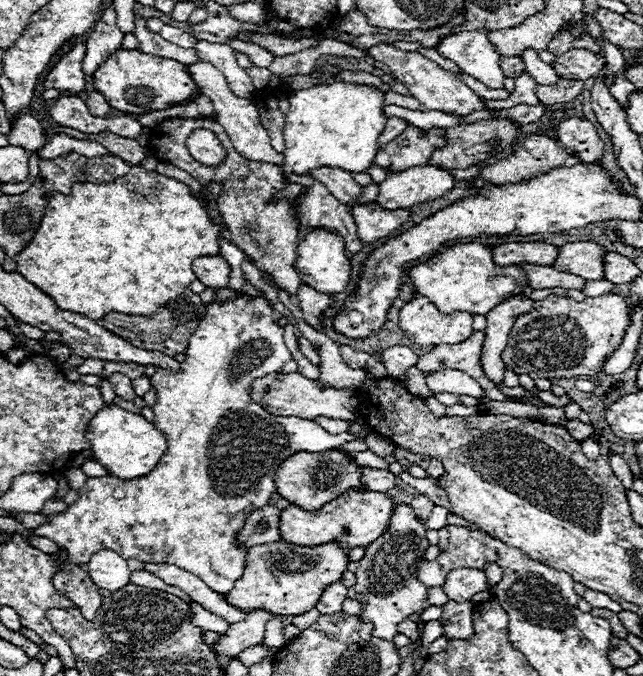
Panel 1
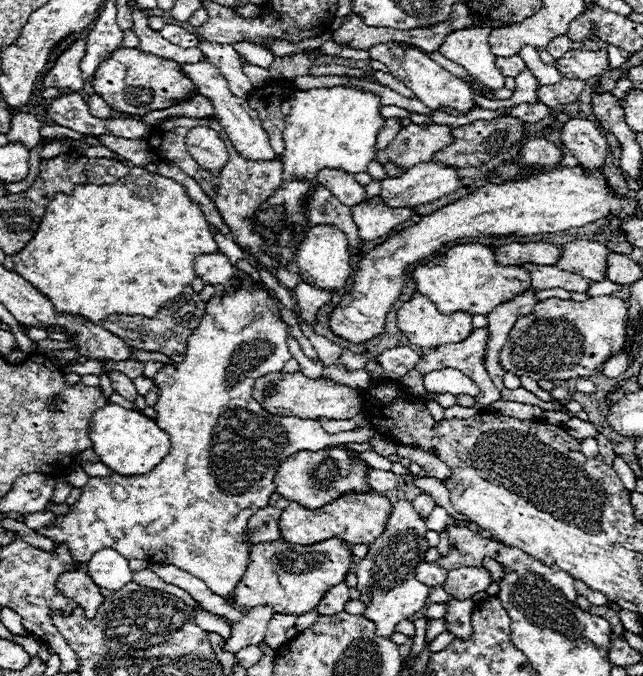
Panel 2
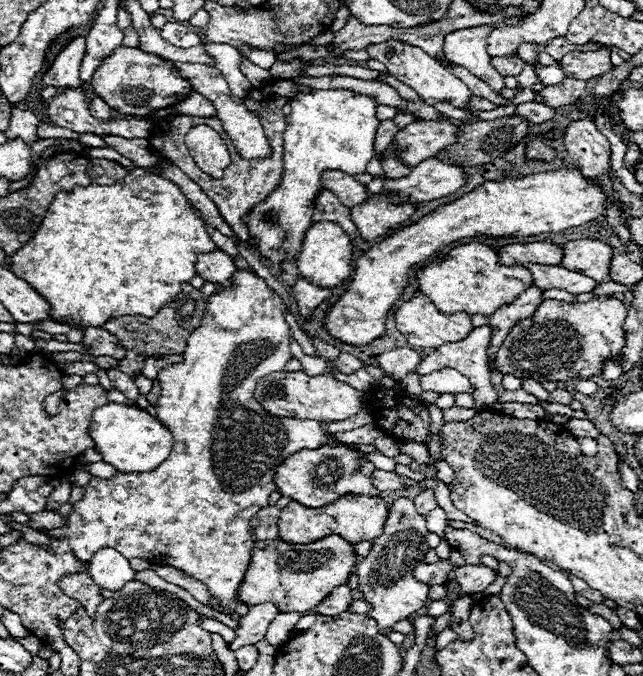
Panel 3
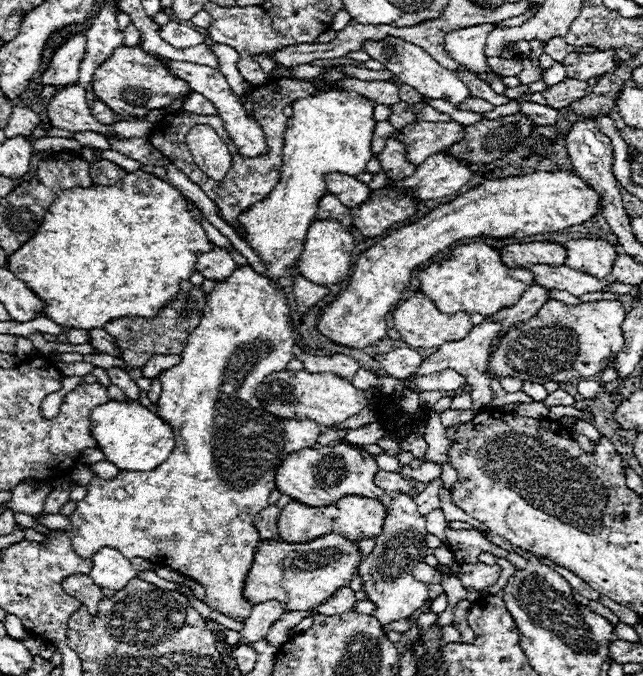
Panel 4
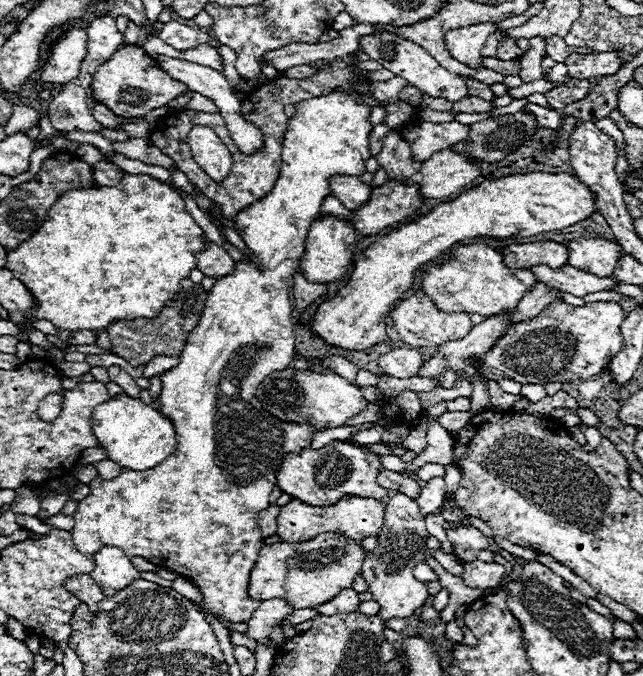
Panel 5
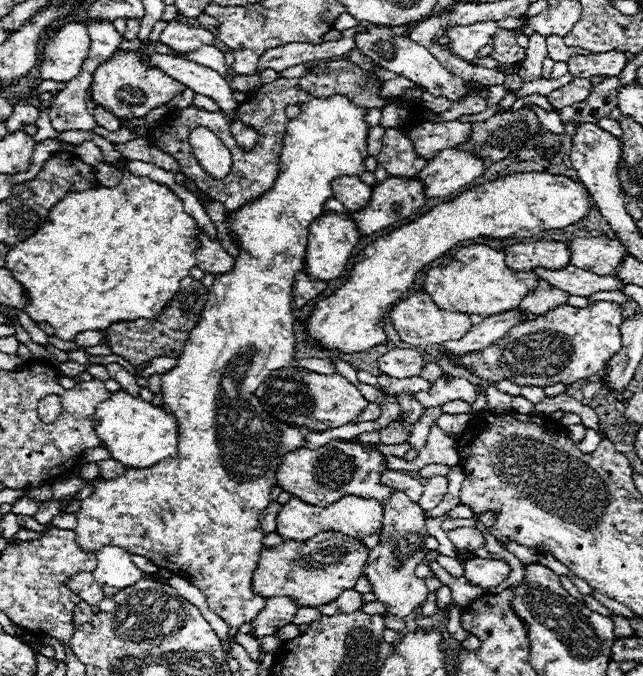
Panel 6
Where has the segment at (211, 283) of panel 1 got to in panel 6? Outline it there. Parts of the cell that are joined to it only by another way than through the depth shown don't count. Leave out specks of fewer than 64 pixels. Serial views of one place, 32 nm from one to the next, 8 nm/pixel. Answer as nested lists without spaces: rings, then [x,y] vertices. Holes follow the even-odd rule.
[[[204,232],[198,236],[200,238],[200,250],[194,252],[196,260],[198,260],[198,268],[206,274],[226,274],[234,268],[234,258],[214,240],[210,240]]]

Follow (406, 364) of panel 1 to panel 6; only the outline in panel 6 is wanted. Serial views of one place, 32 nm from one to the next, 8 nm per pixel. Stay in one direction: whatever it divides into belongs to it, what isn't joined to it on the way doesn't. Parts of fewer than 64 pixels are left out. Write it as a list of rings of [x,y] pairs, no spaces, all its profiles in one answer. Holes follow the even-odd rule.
[[[394,348],[378,358],[378,368],[382,370],[382,374],[392,378],[420,376],[422,366],[424,360],[414,348]]]

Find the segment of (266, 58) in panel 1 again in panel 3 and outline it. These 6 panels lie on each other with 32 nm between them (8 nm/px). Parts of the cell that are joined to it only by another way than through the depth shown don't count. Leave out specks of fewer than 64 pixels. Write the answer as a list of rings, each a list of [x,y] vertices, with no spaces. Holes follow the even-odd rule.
[[[242,46],[240,52],[252,52],[252,54],[250,54],[250,60],[252,60],[254,64],[258,64],[260,68],[266,68],[266,70],[270,70],[270,66],[272,66],[274,60],[276,60],[276,56],[274,56],[272,50],[256,50],[256,48],[252,48],[252,46]]]

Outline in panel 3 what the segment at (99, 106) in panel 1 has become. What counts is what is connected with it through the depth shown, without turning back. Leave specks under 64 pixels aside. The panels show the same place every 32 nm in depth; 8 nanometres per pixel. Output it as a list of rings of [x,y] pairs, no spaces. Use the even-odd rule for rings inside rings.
[[[94,96],[90,100],[90,114],[94,114],[94,118],[102,118],[102,120],[112,120],[112,108],[106,106],[106,102],[100,96]]]

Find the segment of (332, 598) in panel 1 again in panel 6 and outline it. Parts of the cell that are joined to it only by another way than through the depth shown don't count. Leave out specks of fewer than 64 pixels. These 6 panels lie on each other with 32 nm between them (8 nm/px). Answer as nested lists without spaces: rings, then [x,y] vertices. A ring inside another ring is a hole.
[[[344,590],[334,602],[328,602],[326,606],[318,606],[318,610],[324,616],[334,616],[334,614],[356,612],[356,610],[360,610],[362,604],[364,604],[364,600],[360,598],[360,594],[356,590]]]

